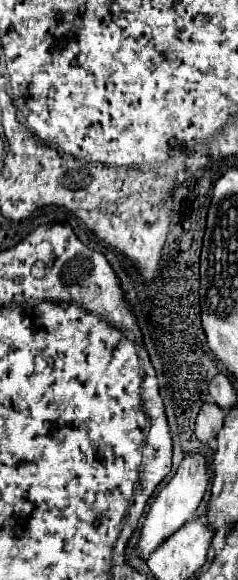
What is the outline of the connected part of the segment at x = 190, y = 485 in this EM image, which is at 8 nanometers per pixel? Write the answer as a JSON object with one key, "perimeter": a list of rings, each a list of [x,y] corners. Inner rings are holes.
{"perimeter":[[[196,455],[196,457],[184,457],[176,475],[172,477],[172,481],[158,493],[158,497],[154,499],[148,515],[146,515],[146,521],[140,529],[140,539],[138,539],[138,545],[136,545],[136,555],[142,559],[142,561],[148,561],[148,557],[170,537],[174,535],[180,525],[184,525],[190,517],[194,517],[194,511],[198,509],[204,493],[206,493],[206,487],[208,487],[208,475],[206,475],[206,461],[204,457]]]}

